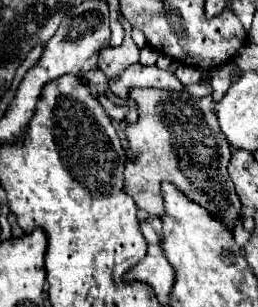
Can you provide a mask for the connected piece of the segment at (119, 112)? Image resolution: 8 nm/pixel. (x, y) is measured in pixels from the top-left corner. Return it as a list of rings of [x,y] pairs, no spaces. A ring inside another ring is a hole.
[[[99,94],[97,100],[99,100],[99,104],[103,106],[105,114],[107,114],[113,122],[125,122],[125,116],[127,116],[127,112],[129,112],[127,106],[117,106],[117,104],[113,104],[105,94]]]

